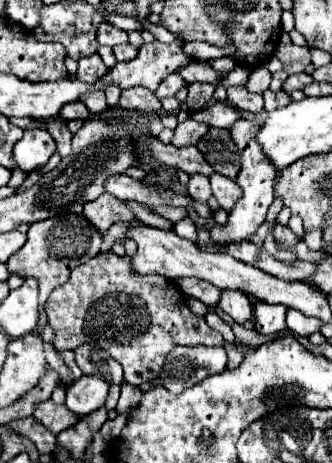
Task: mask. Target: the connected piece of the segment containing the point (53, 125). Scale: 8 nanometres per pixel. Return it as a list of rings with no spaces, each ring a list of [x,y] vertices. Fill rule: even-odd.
[[[54,116],[54,118],[46,118],[46,120],[38,120],[38,122],[42,122],[42,124],[46,124],[46,130],[54,136],[54,140],[56,140],[56,152],[64,158],[64,156],[68,156],[70,152],[72,152],[72,148],[70,148],[70,142],[72,142],[72,134],[70,134],[70,130],[68,130],[68,126],[66,126],[66,120],[62,118],[62,116]]]

